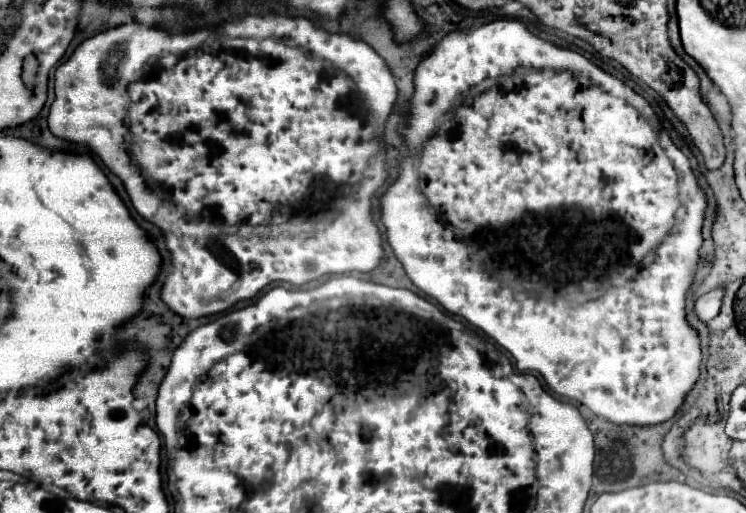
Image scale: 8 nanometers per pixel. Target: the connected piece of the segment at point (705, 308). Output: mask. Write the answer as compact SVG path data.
M715 288L711 290L709 294L701 296L697 302L695 302L695 314L699 316L701 322L709 322L711 318L715 318L719 314L719 308L721 308L721 300L723 300L723 288Z

